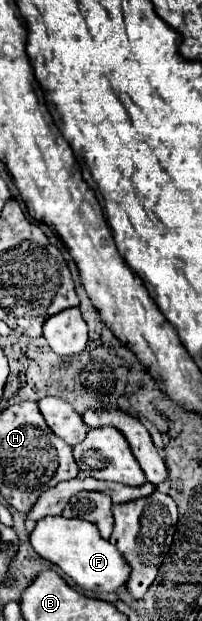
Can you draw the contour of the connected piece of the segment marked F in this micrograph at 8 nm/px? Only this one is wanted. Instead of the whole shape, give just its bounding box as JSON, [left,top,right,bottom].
[30,515,130,593]

